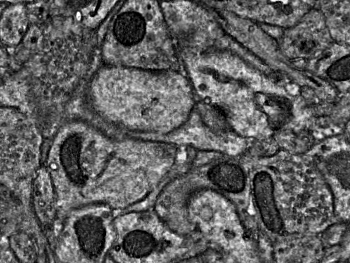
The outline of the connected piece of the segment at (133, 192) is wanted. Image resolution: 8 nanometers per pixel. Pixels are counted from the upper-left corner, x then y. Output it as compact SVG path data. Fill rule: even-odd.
M83 121L64 123L52 140L45 163L56 194L57 221L64 222L71 211L91 204L107 204L112 209L125 209L145 198L173 167L177 146L170 143L137 139L112 139Z

